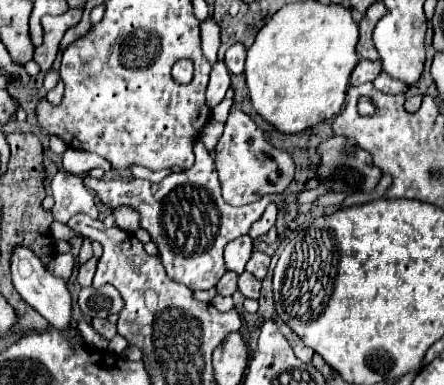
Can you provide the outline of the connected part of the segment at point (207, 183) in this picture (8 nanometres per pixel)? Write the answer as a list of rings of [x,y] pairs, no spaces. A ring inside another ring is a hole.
[[[195,139],[193,149],[197,157],[195,165],[187,171],[167,175],[161,183],[147,183],[145,179],[103,181],[93,177],[83,179],[83,183],[86,188],[95,191],[101,203],[111,211],[117,207],[133,207],[139,213],[139,225],[151,235],[153,243],[157,243],[159,259],[173,281],[183,283],[189,289],[211,289],[219,281],[219,275],[227,271],[223,263],[225,245],[247,235],[249,227],[261,219],[269,203],[275,203],[281,209],[283,199],[281,195],[269,195],[243,207],[227,205],[221,197],[213,157],[203,147],[201,139]]]

